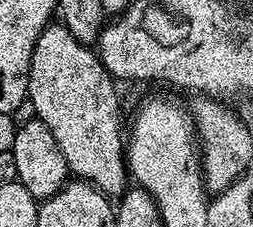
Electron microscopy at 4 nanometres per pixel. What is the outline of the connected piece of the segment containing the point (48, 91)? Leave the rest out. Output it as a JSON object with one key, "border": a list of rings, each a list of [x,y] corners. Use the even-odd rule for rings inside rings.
{"border":[[[50,24],[38,36],[28,69],[28,102],[33,115],[50,128],[62,156],[66,156],[69,171],[79,181],[88,182],[94,189],[109,196],[119,196],[129,189],[130,175],[126,157],[126,138],[120,134],[120,94],[116,91],[117,79],[113,78],[100,62],[100,55],[92,46],[84,46],[63,24]]]}

